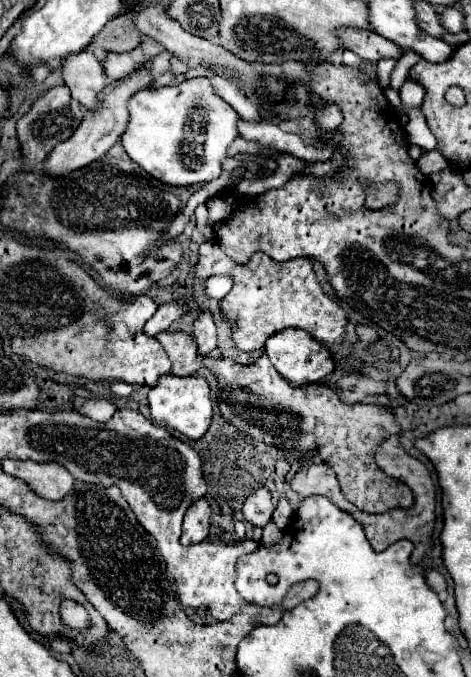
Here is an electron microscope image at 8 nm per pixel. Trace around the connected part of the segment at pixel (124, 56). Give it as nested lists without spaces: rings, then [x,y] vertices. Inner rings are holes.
[[[108,53],[104,61],[104,71],[112,81],[120,81],[124,77],[130,77],[132,71],[136,71],[136,61],[128,53]]]

